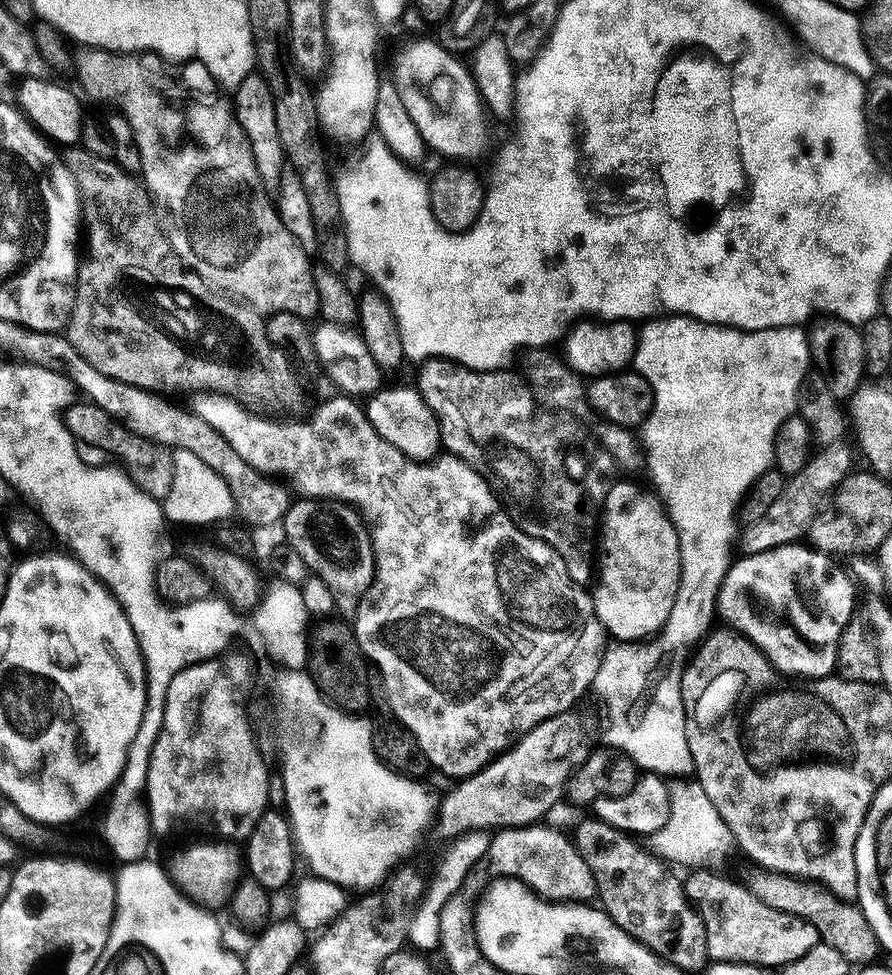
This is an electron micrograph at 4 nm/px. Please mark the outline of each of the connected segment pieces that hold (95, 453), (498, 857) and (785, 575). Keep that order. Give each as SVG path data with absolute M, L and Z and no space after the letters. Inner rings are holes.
M73 402L63 413L63 424L66 429L67 435L72 436L77 440L80 445L75 445L75 451L80 456L81 461L87 465L116 465L120 459L123 458L127 462L127 466L124 469L127 476L144 494L148 494L149 497L153 497L156 500L163 501L170 492L170 486L173 485L173 451L168 448L167 445L155 443L150 440L145 440L137 432L131 432L126 425L121 424L116 419L115 422L110 422L110 418L106 418L106 410L102 410L96 404L91 402ZM92 418L94 420L106 420L106 426L118 426L118 430L124 432L124 440L126 442L124 448L120 448L120 452L124 454L118 454L112 452L112 450L106 450L104 446L100 446L98 442L92 442Z
M545 824L499 829L489 841L487 871L494 867L518 871L521 880L541 899L555 903L587 903L588 893L596 893L596 883L589 866L578 854L571 839Z
M784 542L782 546L768 548L762 551L753 551L748 556L752 559L752 632L747 632L744 636L748 640L755 642L759 646L761 653L771 661L775 670L783 672L786 676L794 674L796 678L820 679L831 675L837 667L838 646L842 632L852 619L855 610L854 602L856 600L856 584L853 577L844 569L844 571L835 563L837 562L831 555L820 552L819 550L804 545L800 546L798 542Z

